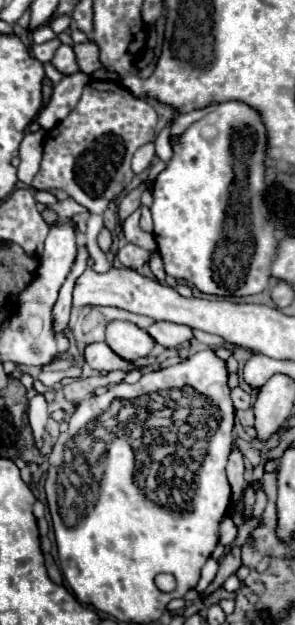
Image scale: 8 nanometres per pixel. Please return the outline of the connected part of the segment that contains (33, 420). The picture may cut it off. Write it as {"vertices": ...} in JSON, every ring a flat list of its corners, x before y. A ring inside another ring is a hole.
{"vertices":[[36,394,28,402,28,422,36,440,36,448,42,450,44,446,44,434,46,434,46,420,48,420,48,404,42,394]]}

